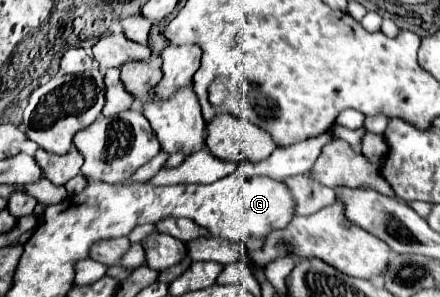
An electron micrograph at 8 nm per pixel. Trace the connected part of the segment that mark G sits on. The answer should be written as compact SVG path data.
M252 177L242 183L238 195L230 203L230 211L224 215L224 219L214 229L214 233L218 237L226 237L236 243L242 243L246 235L264 239L270 231L278 227L286 227L286 223L290 223L290 219L294 217L294 209L296 209L296 201L284 181L270 177Z

